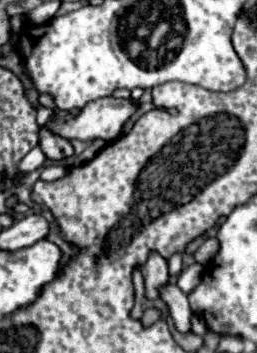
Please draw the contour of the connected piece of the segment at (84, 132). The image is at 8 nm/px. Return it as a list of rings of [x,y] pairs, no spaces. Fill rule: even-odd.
[[[111,96],[93,100],[75,116],[51,116],[45,126],[53,134],[63,136],[67,140],[77,138],[91,142],[101,138],[105,142],[111,142],[121,136],[121,128],[133,112],[135,106],[131,100],[119,100]]]

